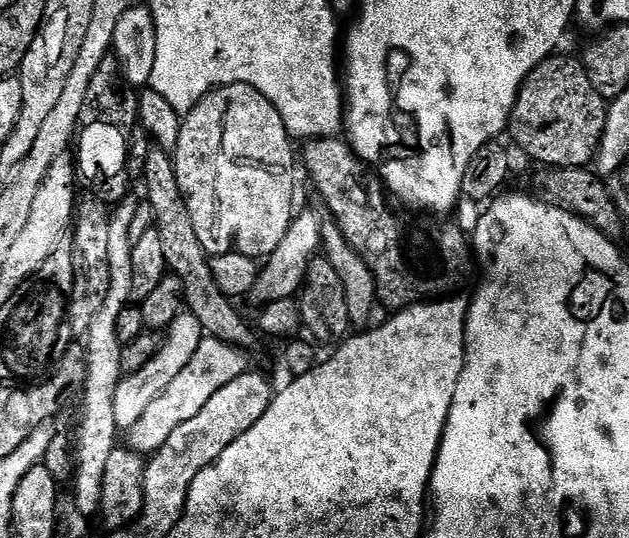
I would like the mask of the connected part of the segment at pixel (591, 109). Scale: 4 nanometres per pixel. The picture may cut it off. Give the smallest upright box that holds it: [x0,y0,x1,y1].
[507,56,609,168]

